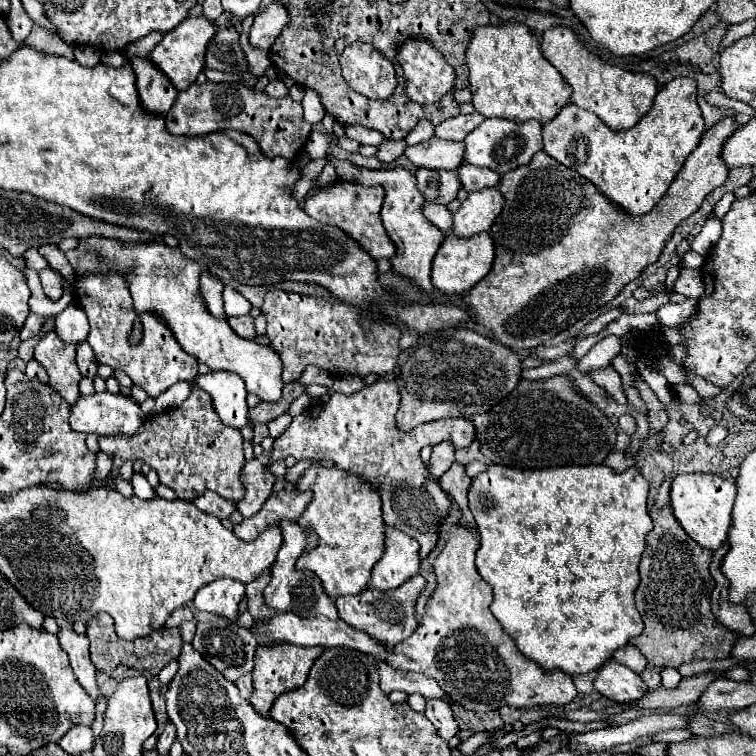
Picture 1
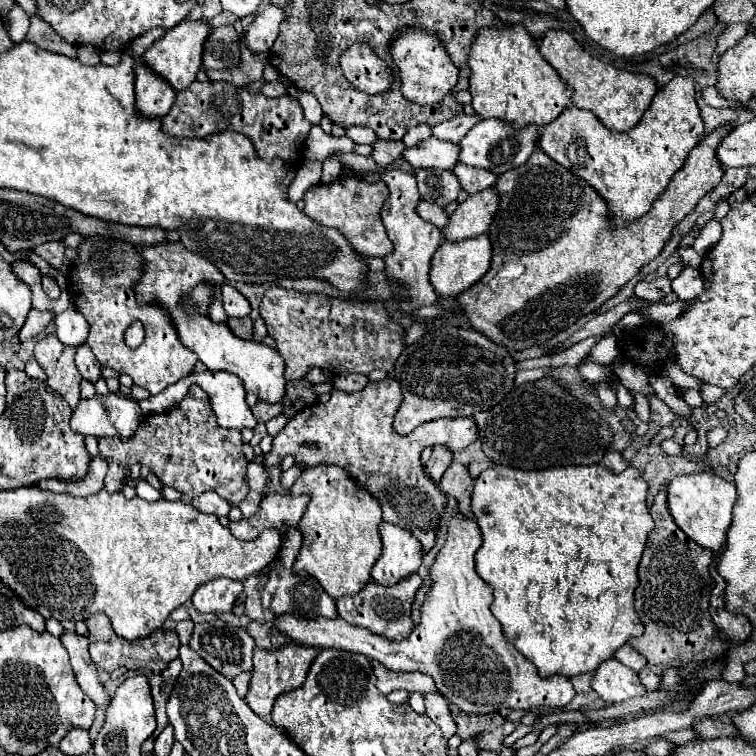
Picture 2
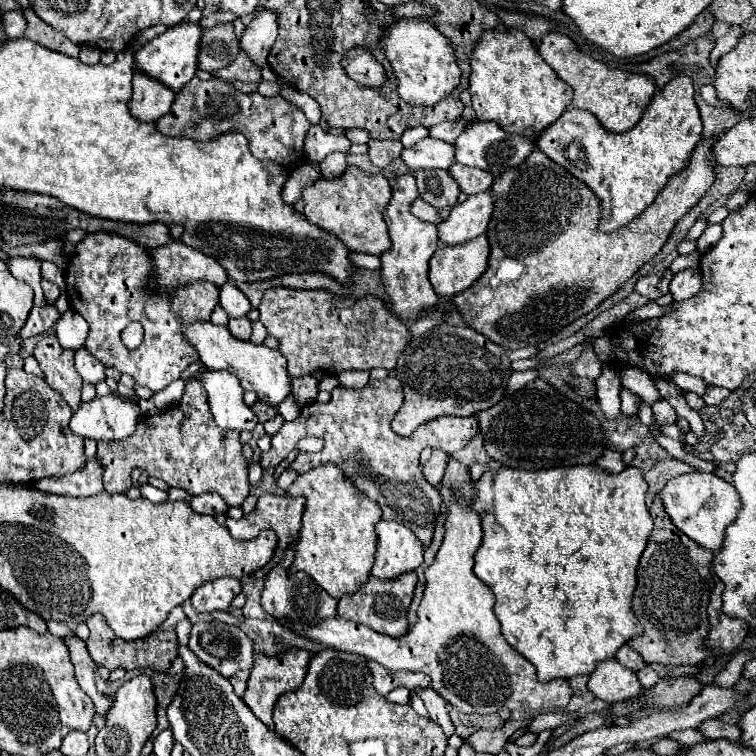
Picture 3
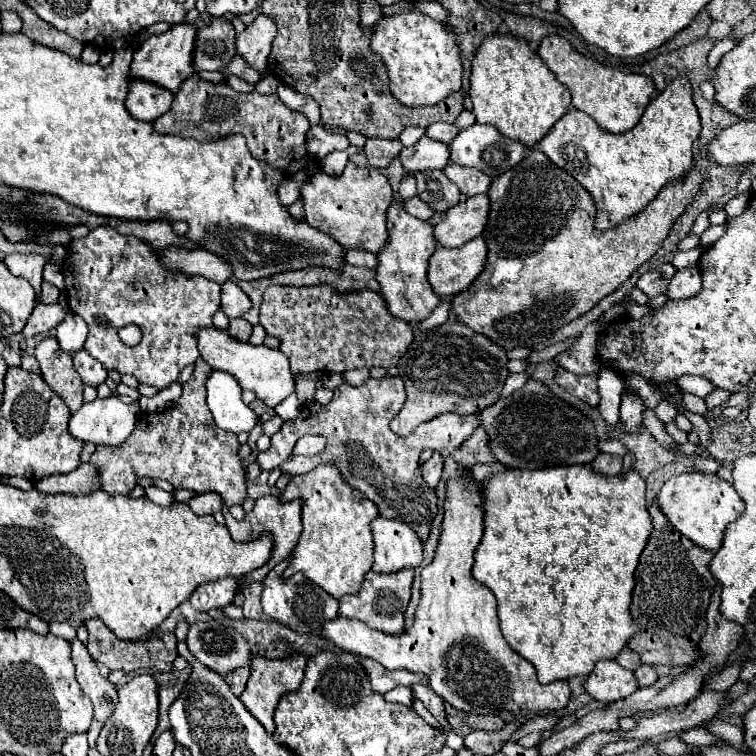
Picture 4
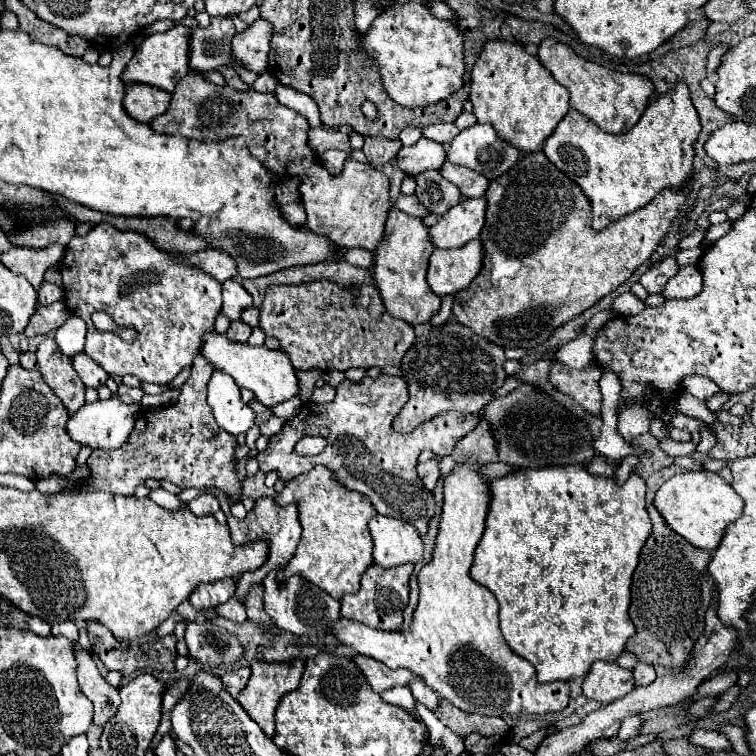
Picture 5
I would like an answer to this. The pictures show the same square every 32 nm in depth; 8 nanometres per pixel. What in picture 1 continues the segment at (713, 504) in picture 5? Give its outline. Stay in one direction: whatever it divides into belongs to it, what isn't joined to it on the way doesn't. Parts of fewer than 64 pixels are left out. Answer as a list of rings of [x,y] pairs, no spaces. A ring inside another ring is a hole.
[[[678,474],[672,480],[672,508],[686,530],[686,534],[696,540],[702,548],[718,550],[728,536],[732,506],[736,498],[736,484],[718,474]]]

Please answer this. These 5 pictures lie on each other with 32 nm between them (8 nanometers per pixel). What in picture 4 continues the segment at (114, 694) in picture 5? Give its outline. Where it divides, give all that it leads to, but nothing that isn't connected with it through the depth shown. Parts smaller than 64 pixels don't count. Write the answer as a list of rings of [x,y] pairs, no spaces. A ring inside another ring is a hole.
[[[78,638],[70,640],[70,648],[72,648],[72,662],[76,666],[76,680],[82,692],[94,704],[94,718],[106,720],[112,714],[114,704],[118,702],[116,690],[106,678],[100,676],[96,662],[92,660],[86,646]]]

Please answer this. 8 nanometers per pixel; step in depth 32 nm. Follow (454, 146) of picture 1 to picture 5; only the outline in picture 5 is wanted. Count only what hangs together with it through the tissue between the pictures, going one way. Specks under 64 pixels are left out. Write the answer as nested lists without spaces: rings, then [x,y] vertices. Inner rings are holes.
[[[422,136],[416,144],[402,148],[396,158],[406,174],[416,176],[424,170],[440,170],[446,162],[446,146]]]

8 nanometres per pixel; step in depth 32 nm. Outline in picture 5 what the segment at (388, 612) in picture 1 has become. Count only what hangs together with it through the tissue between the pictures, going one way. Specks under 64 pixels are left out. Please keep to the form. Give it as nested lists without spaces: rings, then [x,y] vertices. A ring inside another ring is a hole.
[[[412,564],[398,566],[392,570],[382,570],[378,566],[368,568],[368,572],[364,572],[364,576],[362,576],[360,590],[356,594],[342,596],[342,600],[340,600],[342,618],[360,620],[362,624],[366,624],[370,628],[398,632],[402,628],[402,614],[404,614],[404,608],[408,604],[408,590],[410,590],[408,582],[410,582],[412,570],[414,570]]]

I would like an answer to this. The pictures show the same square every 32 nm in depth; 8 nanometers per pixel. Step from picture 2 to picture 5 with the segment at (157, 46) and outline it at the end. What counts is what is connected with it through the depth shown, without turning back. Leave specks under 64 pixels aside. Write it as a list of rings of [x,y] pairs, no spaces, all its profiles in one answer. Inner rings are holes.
[[[176,24],[172,30],[162,32],[162,34],[150,34],[134,52],[134,58],[128,62],[122,80],[132,84],[132,82],[142,82],[150,84],[156,88],[162,88],[166,92],[174,92],[176,84],[180,78],[190,74],[190,64],[188,64],[188,36],[190,28]]]

